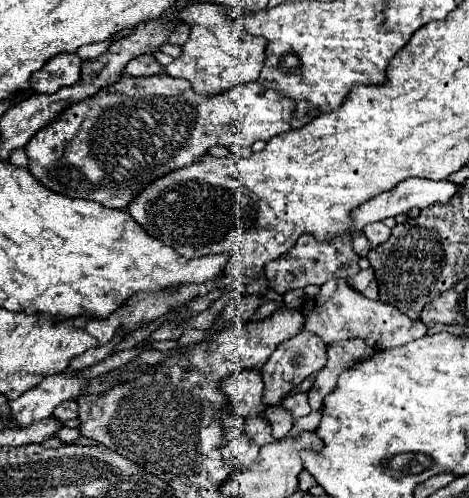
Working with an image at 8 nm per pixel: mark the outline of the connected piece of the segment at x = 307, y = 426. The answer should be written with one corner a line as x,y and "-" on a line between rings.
317,410
317,412
311,412
311,414
295,420
295,426
291,428
291,432
287,436
299,436
299,432
303,432
303,430
315,430
319,426
321,418
323,418
323,412

